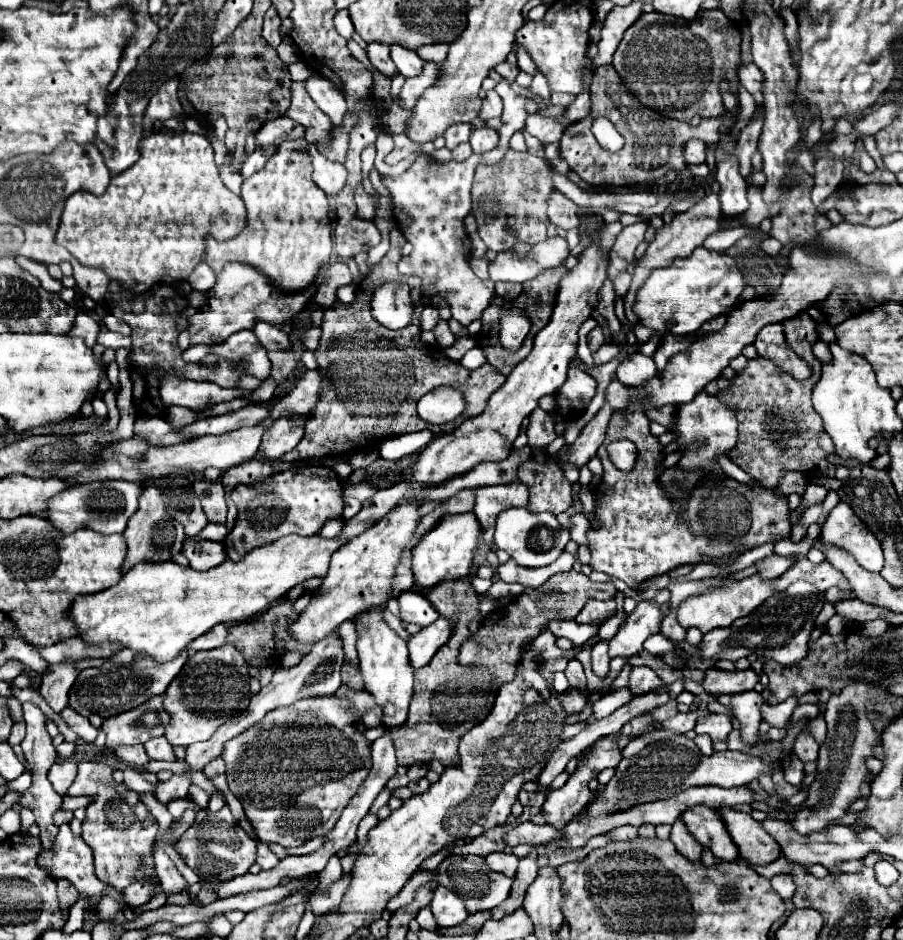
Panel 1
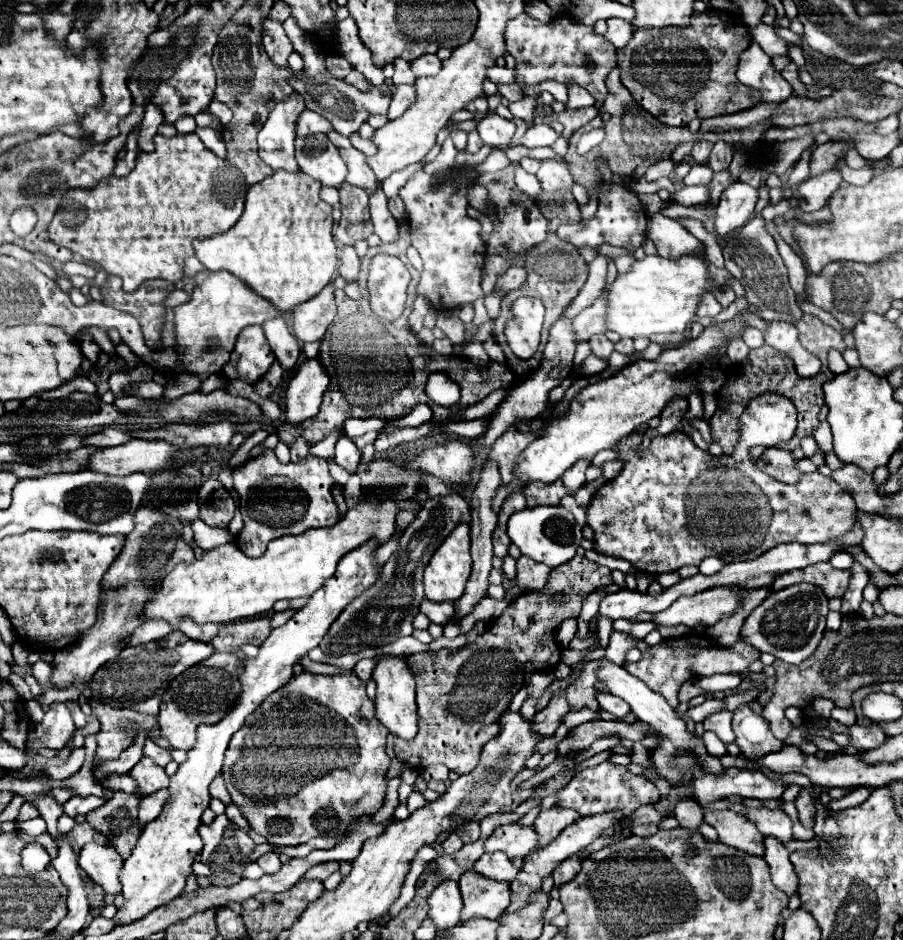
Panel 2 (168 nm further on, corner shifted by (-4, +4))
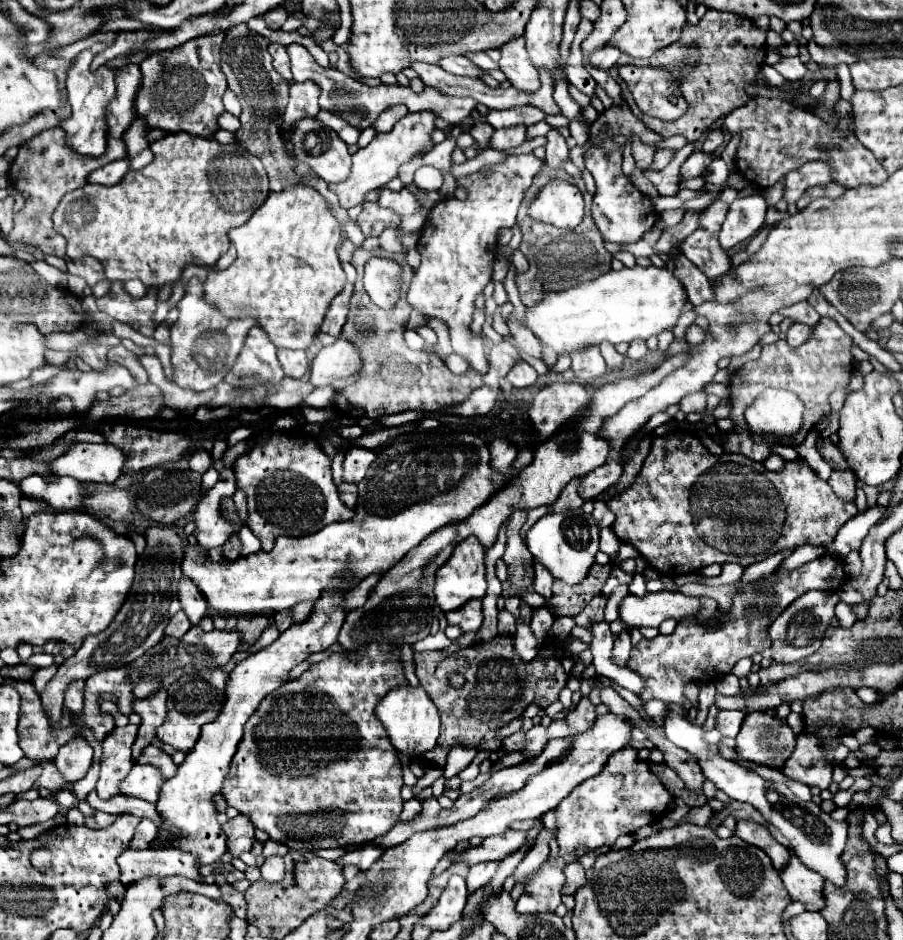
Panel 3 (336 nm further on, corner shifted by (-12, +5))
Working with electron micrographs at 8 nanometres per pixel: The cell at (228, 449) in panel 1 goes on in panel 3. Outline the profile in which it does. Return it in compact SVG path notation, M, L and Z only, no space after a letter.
M77 443L51 463L51 473L89 483L115 483L125 459L127 455L109 443Z

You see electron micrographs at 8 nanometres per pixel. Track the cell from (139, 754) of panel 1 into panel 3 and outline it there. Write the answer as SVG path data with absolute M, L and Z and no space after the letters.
M133 765L129 775L119 783L119 793L139 797L139 799L145 799L149 803L157 803L161 785L163 785L163 781L161 781L157 767Z

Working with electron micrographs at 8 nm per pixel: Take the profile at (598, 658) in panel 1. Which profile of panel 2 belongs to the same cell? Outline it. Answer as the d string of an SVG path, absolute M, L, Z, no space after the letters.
M589 660L579 674L579 678L567 688L567 700L571 704L571 710L579 708L593 708L597 710L599 704L595 702L595 684L597 684L597 670L601 660Z

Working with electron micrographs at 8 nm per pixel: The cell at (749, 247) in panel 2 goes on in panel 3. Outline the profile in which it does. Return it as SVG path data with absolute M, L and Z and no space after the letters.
M801 301L801 303L797 303L797 305L791 305L791 307L787 307L787 309L781 309L779 311L781 315L785 315L785 317L791 317L791 319L795 319L797 323L805 323L805 325L809 325L809 327L815 327L815 323L819 323L819 313L807 303L807 301Z

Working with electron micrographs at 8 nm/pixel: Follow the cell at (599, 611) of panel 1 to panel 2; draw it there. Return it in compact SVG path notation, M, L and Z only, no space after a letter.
M611 584L611 586L605 586L605 588L599 588L599 590L595 590L595 592L591 592L587 598L585 598L585 602L583 602L583 610L581 610L581 614L579 614L579 630L577 630L577 634L579 636L585 636L585 632L587 632L587 620L591 620L595 614L597 614L597 610L599 610L599 602L603 600L603 596L605 594L613 594L613 592L617 592L619 588L615 586L615 584Z

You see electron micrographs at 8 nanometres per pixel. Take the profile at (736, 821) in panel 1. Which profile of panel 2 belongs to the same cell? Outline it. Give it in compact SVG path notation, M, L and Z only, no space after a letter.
M767 836L763 844L765 844L763 858L767 860L767 864L771 868L771 880L787 896L793 896L797 892L797 876L795 876L791 860L789 860L789 850L773 836Z

